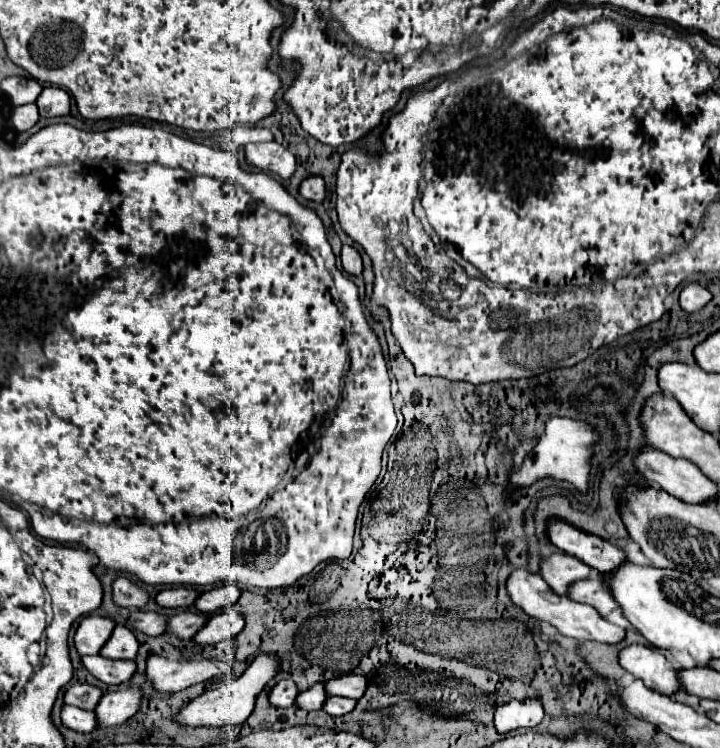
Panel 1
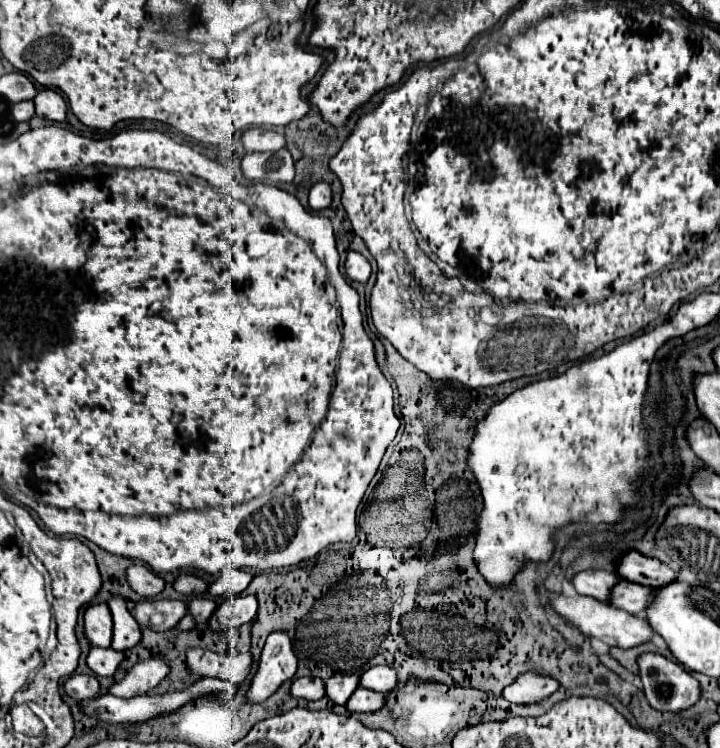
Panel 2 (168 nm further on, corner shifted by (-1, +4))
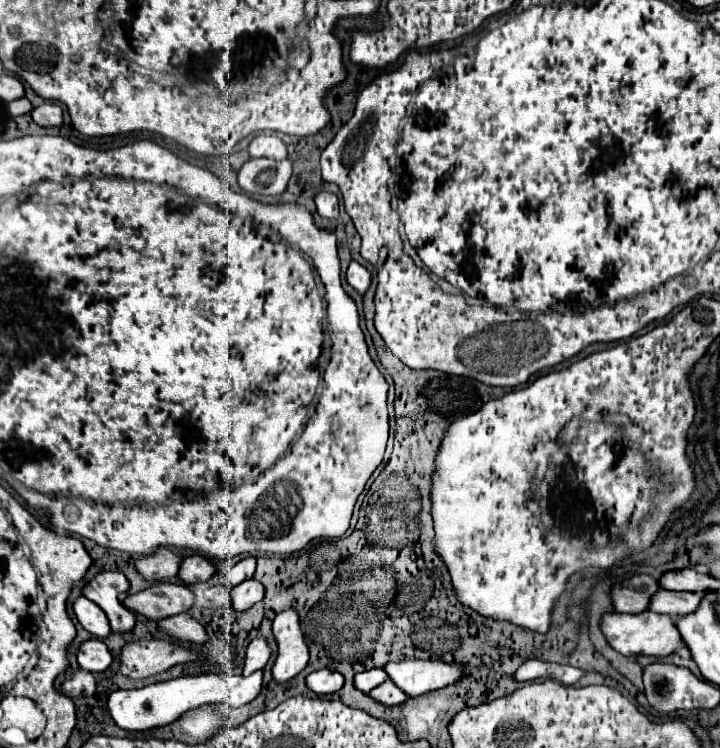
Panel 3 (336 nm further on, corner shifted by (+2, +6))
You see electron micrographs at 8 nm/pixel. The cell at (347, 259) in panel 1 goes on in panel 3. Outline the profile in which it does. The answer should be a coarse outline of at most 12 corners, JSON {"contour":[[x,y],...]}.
{"contour":[[350,262],[346,280],[360,296],[370,286],[370,272]]}

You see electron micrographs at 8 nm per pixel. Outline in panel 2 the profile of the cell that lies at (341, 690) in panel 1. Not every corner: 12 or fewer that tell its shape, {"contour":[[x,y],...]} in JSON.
{"contour":[[373,666],[361,674],[359,688],[385,694],[397,688],[389,666]]}

